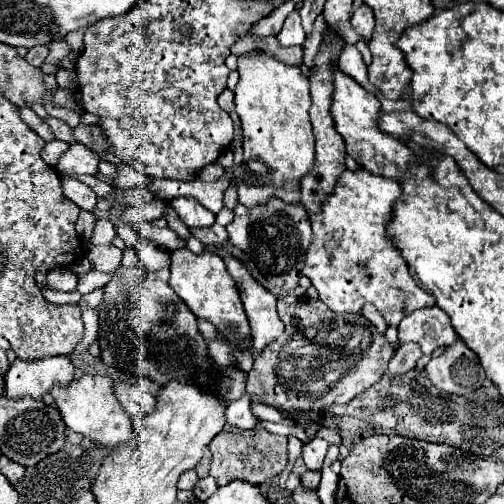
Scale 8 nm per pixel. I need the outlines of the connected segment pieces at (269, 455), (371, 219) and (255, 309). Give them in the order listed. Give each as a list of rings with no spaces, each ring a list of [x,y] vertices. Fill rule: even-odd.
[[[262,426],[252,430],[234,434],[234,432],[220,432],[210,442],[212,452],[212,468],[210,474],[218,480],[218,486],[224,486],[232,480],[246,480],[252,484],[264,484],[266,480],[278,476],[288,464],[288,438],[272,434]]]
[[[364,168],[356,174],[348,170],[324,210],[316,218],[310,216],[314,236],[302,274],[312,280],[320,300],[332,312],[360,314],[366,304],[372,304],[388,326],[398,326],[414,310],[436,306],[436,298],[416,286],[406,260],[388,236],[388,220],[400,196],[402,188],[396,180],[374,176]]]
[[[226,256],[224,262],[238,286],[246,316],[250,320],[252,350],[262,352],[284,332],[284,322],[280,320],[276,310],[276,296],[260,286],[236,258]]]

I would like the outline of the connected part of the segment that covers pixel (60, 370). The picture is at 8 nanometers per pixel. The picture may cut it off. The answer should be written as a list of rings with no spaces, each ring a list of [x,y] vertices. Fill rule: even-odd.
[[[52,356],[36,362],[16,360],[6,372],[6,396],[12,400],[30,396],[48,406],[54,406],[50,388],[66,388],[74,380],[74,372],[76,368],[68,356]]]

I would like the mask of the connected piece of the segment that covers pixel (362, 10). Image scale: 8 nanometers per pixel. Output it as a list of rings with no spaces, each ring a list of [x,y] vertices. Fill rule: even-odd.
[[[362,4],[362,6],[352,14],[350,26],[352,26],[352,30],[354,30],[358,36],[362,36],[364,40],[370,40],[370,38],[372,38],[372,32],[374,32],[374,14],[372,14],[372,10],[370,10],[366,4]]]

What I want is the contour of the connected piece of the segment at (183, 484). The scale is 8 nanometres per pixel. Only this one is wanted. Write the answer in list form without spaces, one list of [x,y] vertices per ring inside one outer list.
[[[186,470],[186,472],[180,476],[180,480],[178,480],[178,488],[180,488],[180,490],[192,490],[196,482],[198,482],[196,470]]]

